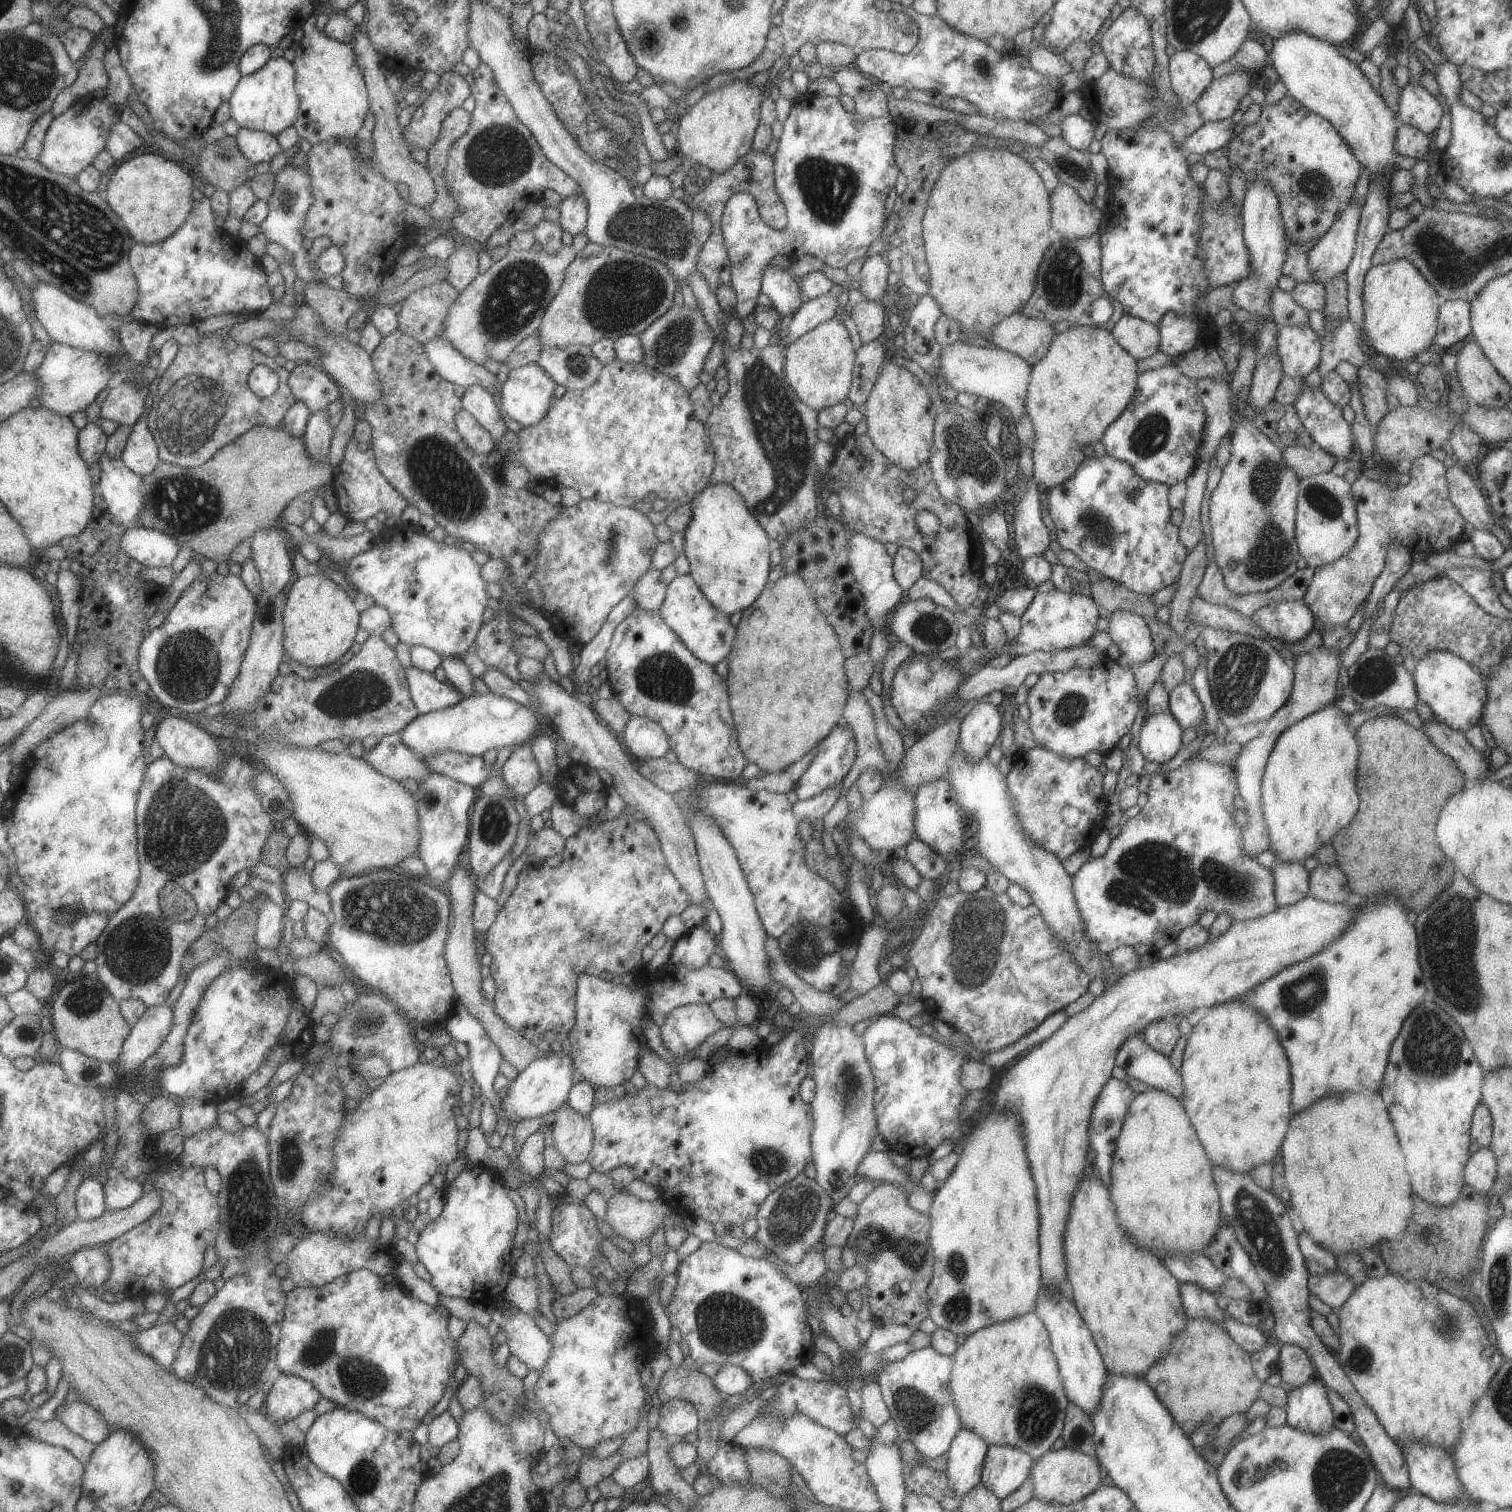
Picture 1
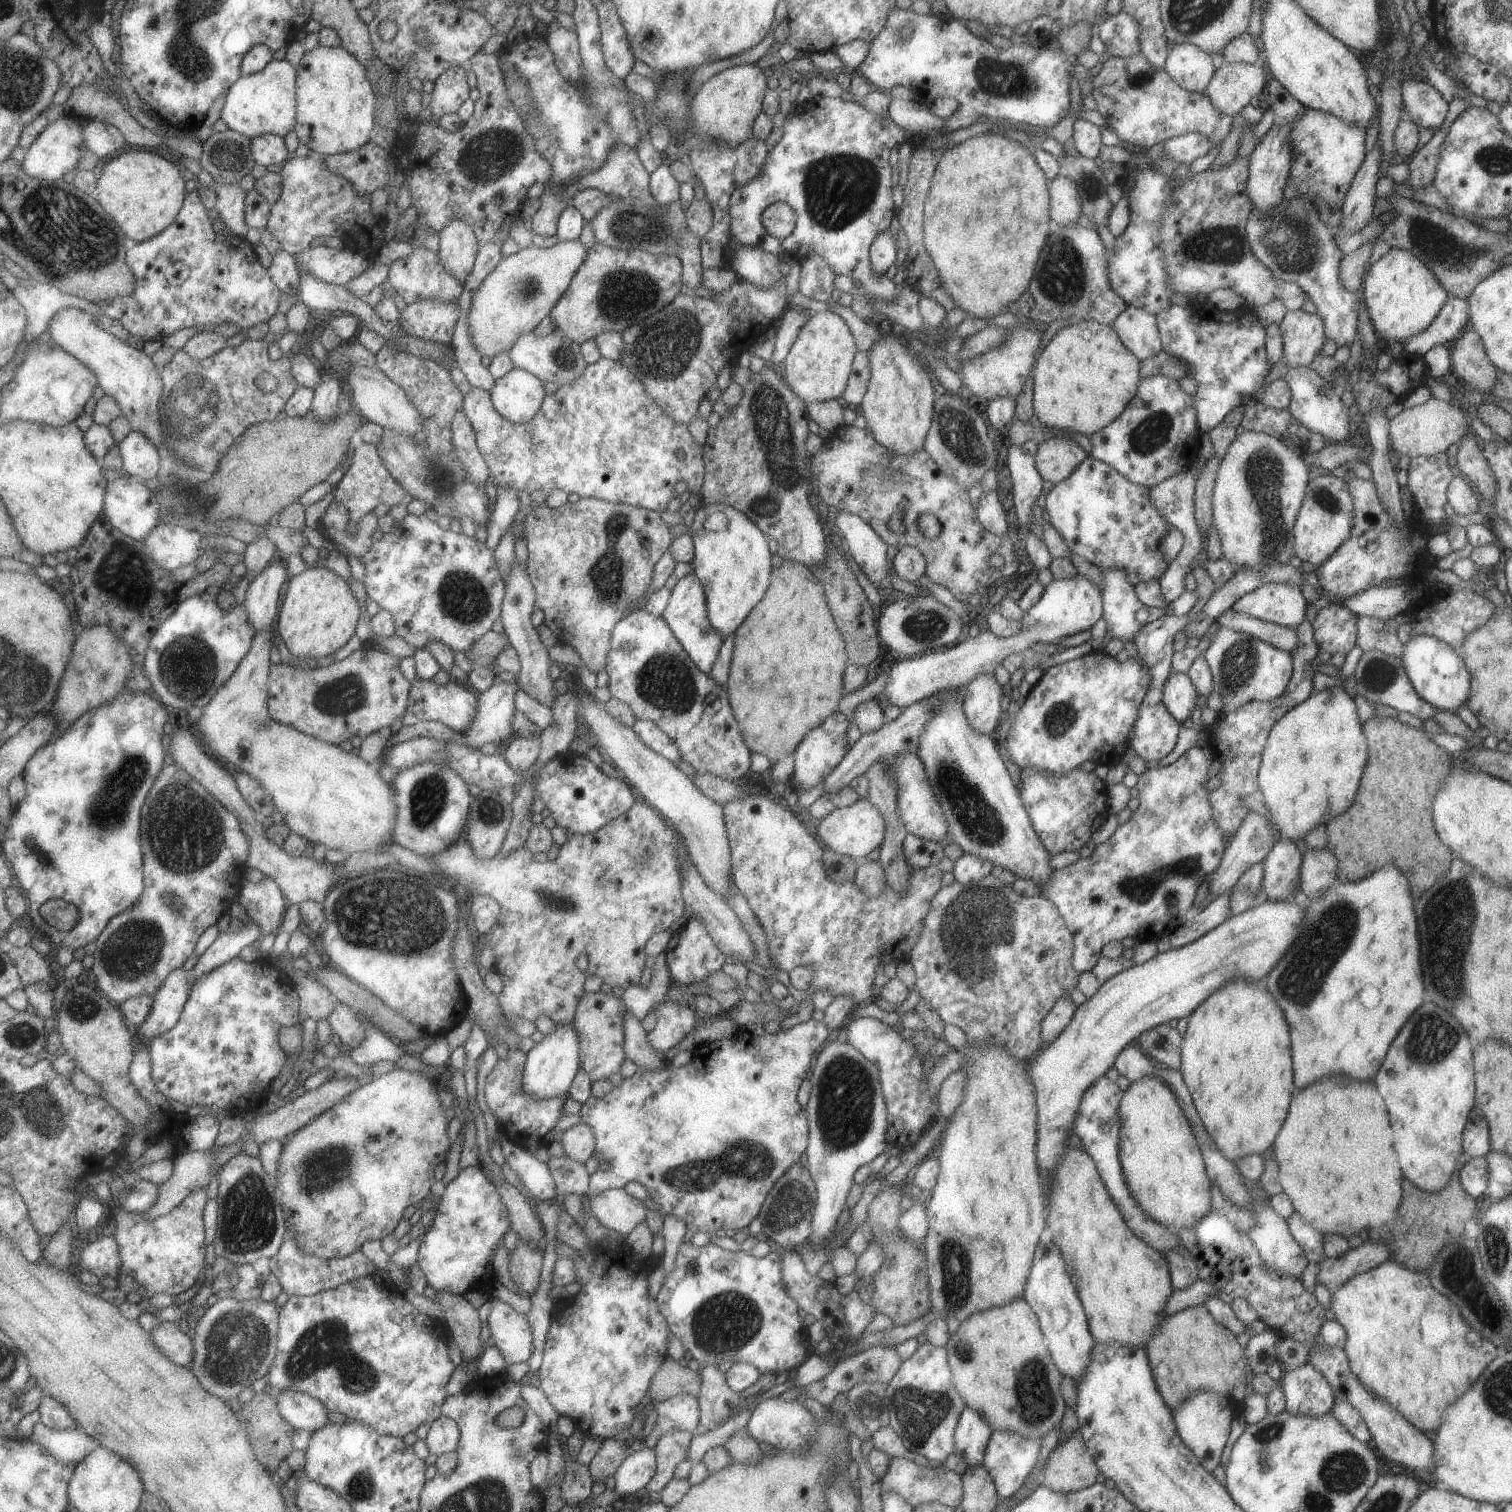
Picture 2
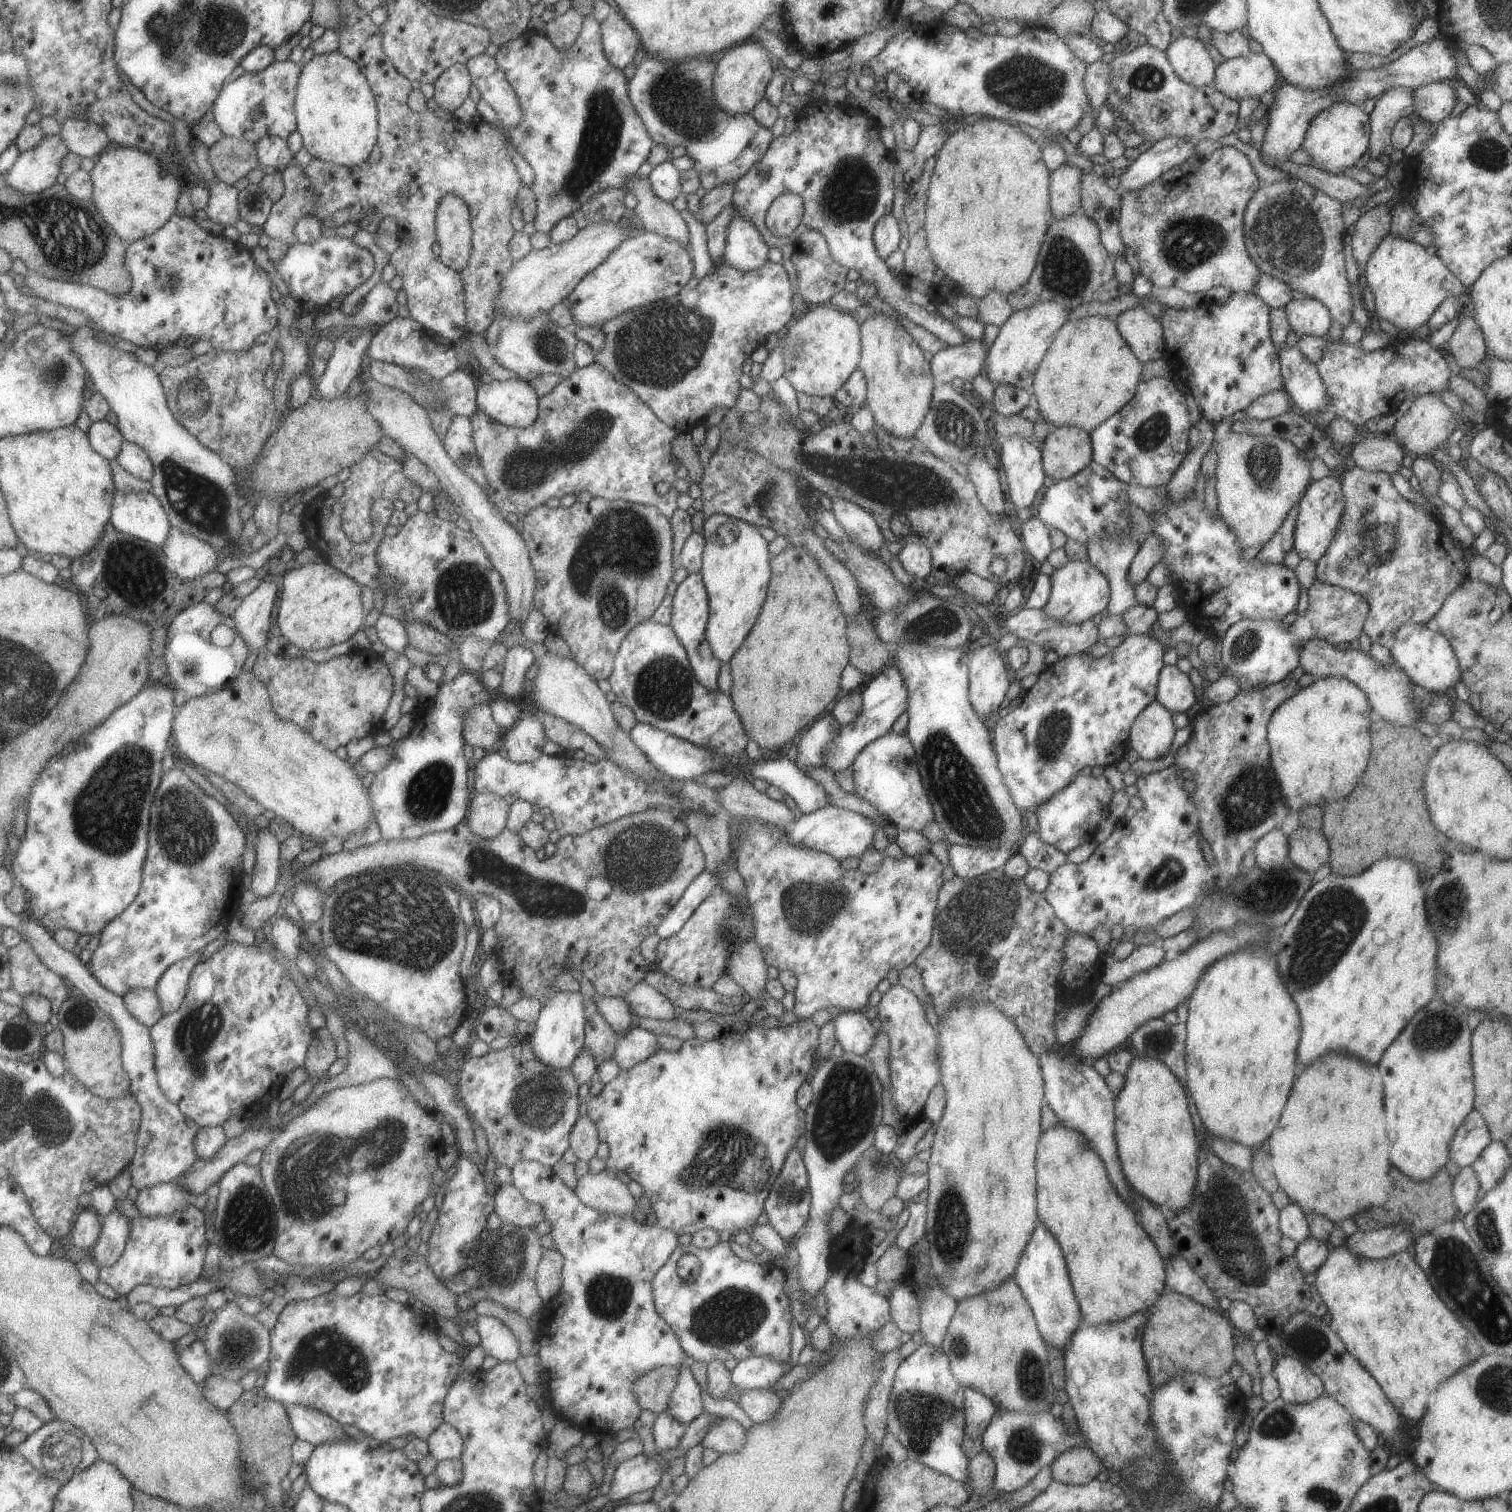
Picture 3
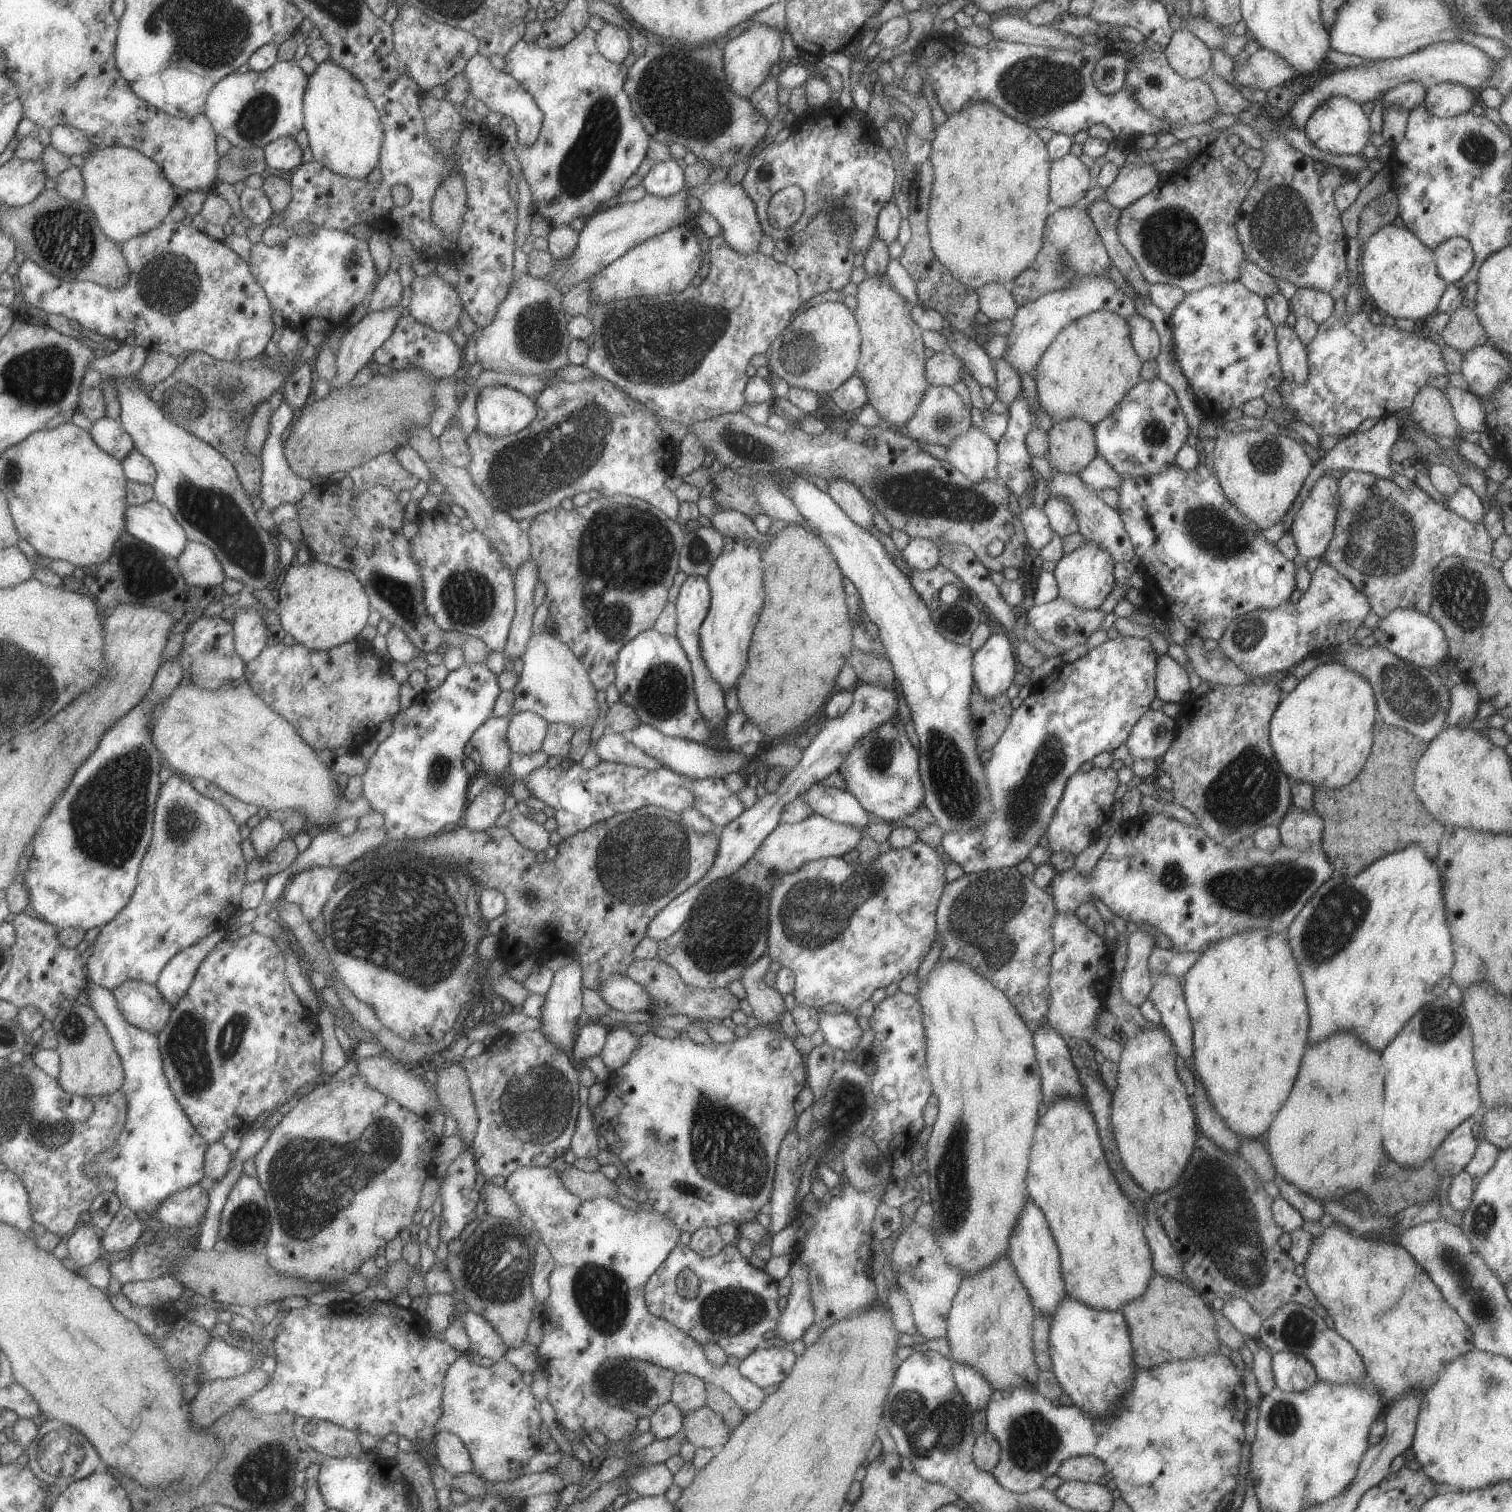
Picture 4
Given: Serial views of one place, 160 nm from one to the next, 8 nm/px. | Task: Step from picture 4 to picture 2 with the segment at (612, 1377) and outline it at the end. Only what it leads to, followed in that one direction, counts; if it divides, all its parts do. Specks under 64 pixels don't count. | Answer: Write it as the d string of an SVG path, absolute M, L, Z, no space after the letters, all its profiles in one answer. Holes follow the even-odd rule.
M666 1356L651 1377L648 1388L652 1404L667 1400L675 1395L691 1395L698 1398L701 1377L697 1371L680 1366L677 1361Z

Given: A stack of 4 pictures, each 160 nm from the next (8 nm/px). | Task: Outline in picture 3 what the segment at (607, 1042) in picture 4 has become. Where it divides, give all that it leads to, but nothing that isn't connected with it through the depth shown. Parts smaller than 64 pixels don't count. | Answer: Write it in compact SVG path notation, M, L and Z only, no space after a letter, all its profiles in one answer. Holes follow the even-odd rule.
M629 1029L622 1037L618 1037L613 1058L619 1069L630 1069L643 1062L659 1048L657 1034L645 1029Z

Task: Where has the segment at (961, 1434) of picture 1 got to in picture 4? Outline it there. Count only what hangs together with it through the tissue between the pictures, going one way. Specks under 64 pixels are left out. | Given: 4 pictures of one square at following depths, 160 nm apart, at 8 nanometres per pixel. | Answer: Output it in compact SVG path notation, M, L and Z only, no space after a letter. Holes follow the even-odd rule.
M955 1361L951 1362L955 1386L964 1398L966 1406L971 1412L984 1412L994 1393L991 1386L975 1369Z

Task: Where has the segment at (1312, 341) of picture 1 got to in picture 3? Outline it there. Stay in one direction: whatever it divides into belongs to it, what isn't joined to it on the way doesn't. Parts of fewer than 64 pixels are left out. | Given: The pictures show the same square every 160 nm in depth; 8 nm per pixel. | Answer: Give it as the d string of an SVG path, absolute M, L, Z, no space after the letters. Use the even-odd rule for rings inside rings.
M1309 297L1305 300L1291 299L1283 309L1288 327L1296 334L1297 338L1302 335L1323 337L1332 323L1323 303Z

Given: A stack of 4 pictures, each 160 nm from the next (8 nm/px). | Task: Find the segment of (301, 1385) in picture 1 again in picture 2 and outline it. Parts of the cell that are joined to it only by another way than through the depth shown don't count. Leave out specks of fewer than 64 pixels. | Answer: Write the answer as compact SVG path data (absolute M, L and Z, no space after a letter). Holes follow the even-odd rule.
M287 1389L276 1393L281 1414L297 1429L307 1429L312 1433L323 1428L329 1422L330 1410L318 1398L312 1397L309 1393Z

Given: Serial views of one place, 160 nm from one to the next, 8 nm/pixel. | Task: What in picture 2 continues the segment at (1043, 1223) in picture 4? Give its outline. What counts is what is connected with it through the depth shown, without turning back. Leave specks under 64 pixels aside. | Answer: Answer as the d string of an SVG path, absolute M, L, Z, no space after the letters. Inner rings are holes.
M1039 1241L1036 1244L1032 1265L1025 1281L1024 1299L1037 1315L1037 1322L1047 1341L1053 1364L1061 1376L1075 1383L1085 1374L1095 1342L1089 1332L1087 1317L1077 1291L1065 1270L1059 1247L1053 1241Z

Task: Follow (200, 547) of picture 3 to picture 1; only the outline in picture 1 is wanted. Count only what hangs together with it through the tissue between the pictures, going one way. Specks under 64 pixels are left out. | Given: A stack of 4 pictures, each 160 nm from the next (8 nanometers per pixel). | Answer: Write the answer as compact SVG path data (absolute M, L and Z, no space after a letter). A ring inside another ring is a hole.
M141 525L129 529L120 542L121 548L144 567L172 566L181 551L172 536Z

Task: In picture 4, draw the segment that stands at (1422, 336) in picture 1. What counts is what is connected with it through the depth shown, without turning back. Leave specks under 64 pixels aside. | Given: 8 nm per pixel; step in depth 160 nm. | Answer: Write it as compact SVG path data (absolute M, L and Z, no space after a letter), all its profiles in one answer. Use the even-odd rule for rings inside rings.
M1393 223L1374 232L1363 244L1360 256L1361 289L1371 308L1381 315L1426 320L1433 313L1448 285L1436 269L1433 250L1427 248L1407 227Z

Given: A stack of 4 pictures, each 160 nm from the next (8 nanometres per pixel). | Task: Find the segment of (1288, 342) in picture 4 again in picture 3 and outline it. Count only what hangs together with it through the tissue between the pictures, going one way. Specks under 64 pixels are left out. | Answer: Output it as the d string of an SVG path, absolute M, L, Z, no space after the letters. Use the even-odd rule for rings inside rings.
M1283 344L1279 348L1278 359L1282 388L1288 394L1294 409L1309 418L1327 406L1326 388L1316 366L1298 348L1287 348Z

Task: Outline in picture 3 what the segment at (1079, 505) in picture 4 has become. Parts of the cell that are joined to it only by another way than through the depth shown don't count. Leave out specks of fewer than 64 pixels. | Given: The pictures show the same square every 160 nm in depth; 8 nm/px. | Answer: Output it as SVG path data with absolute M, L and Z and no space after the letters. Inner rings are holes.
M1133 539L1089 540L1086 551L1088 561L1108 582L1110 595L1105 614L1122 615L1138 602L1134 595L1134 586L1128 581L1130 562L1138 549Z

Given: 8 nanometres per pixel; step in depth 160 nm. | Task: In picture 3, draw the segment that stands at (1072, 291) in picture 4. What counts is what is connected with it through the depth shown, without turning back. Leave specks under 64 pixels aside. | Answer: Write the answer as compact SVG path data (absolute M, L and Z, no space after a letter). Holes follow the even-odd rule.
M1054 302L1035 303L1023 310L1013 311L999 327L984 360L983 376L988 378L993 388L998 384L1006 384L1030 392L1033 373L1070 311Z

